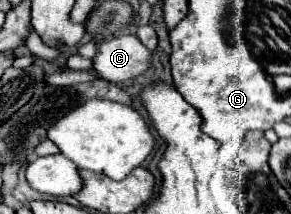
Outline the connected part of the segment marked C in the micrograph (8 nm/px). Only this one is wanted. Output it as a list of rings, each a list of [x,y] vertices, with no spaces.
[[[136,35],[108,37],[98,45],[98,53],[92,59],[92,69],[98,77],[110,83],[122,83],[146,71],[150,57],[152,53],[138,41]]]

